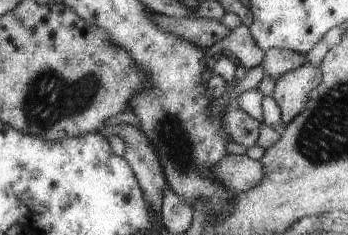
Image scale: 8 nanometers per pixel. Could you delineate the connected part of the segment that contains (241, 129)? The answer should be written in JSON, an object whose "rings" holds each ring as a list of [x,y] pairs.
{"rings":[[[227,109],[222,114],[222,126],[230,140],[243,145],[246,149],[257,143],[258,133],[262,123],[250,118],[240,109]]]}

